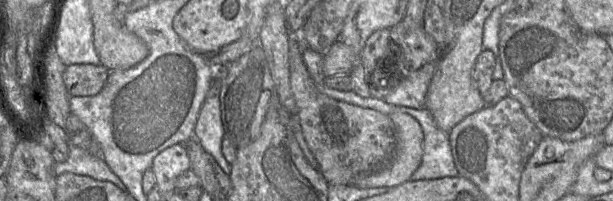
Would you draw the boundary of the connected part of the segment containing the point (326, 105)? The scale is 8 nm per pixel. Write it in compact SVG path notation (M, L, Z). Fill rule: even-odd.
M304 30L289 31L290 87L304 139L317 168L329 185L353 185L361 177L374 172L392 159L396 128L388 115L339 101L320 92L303 60Z

